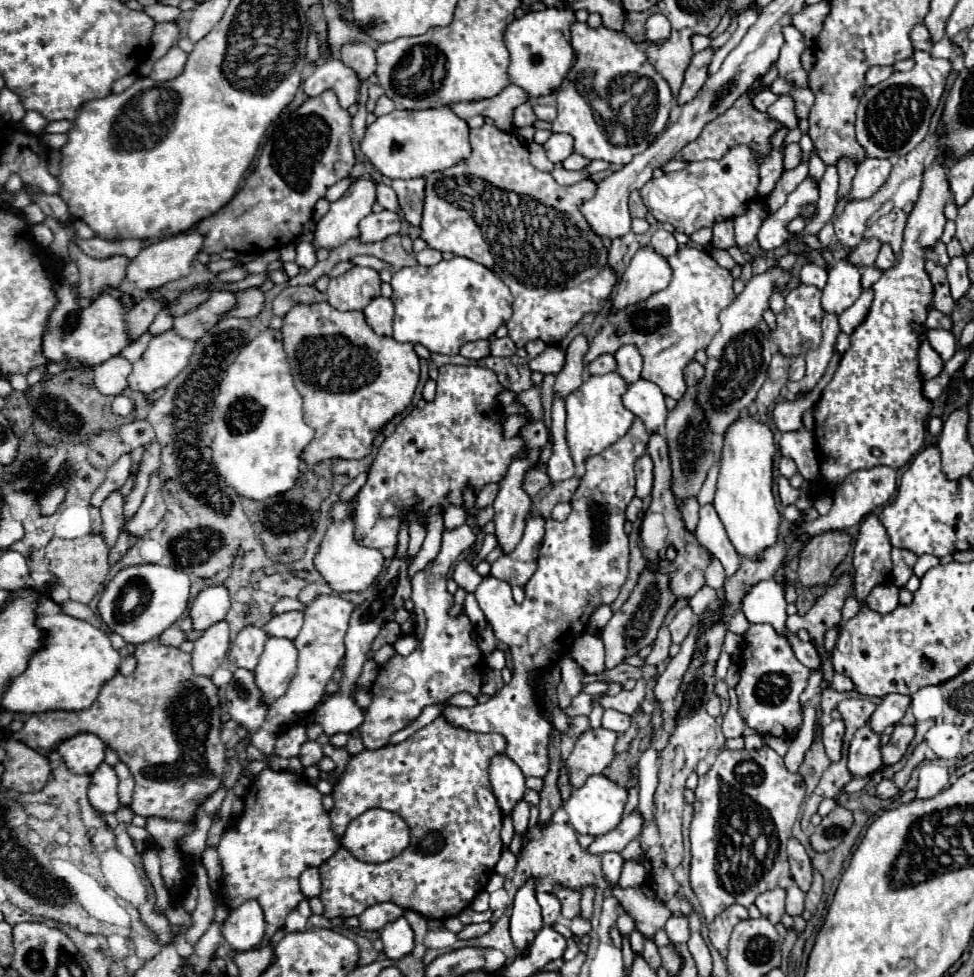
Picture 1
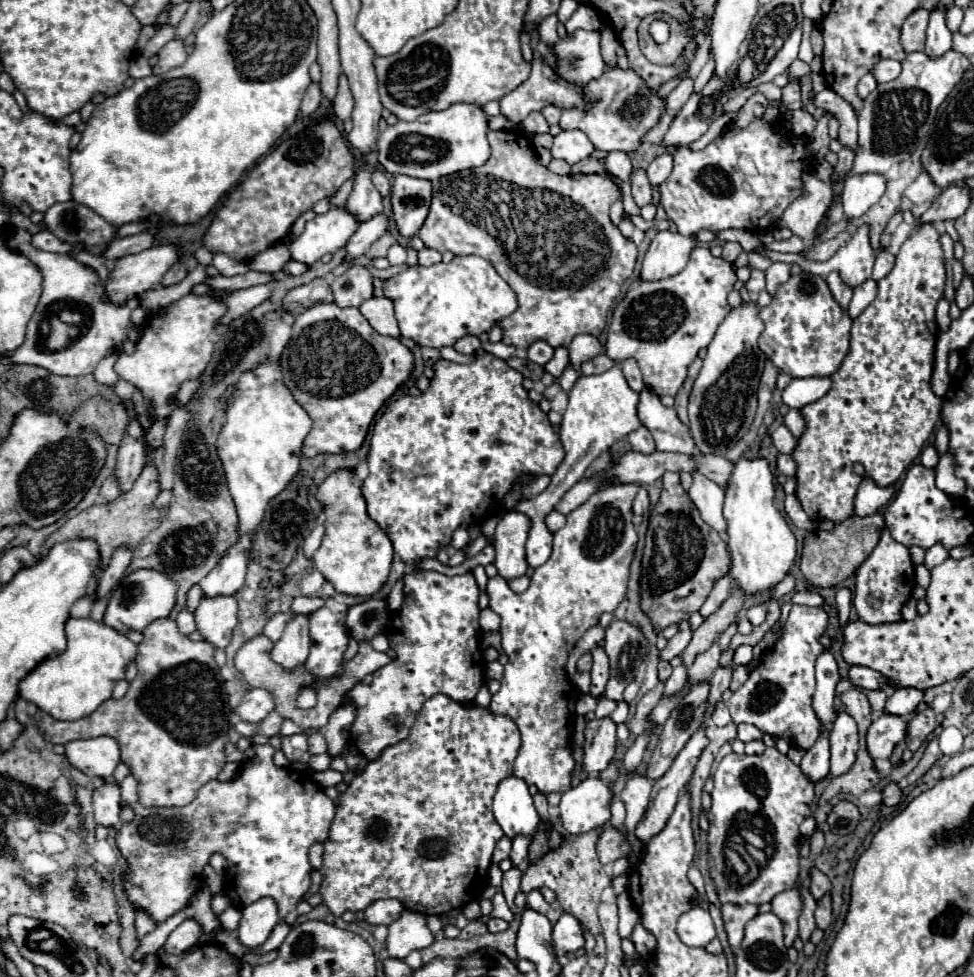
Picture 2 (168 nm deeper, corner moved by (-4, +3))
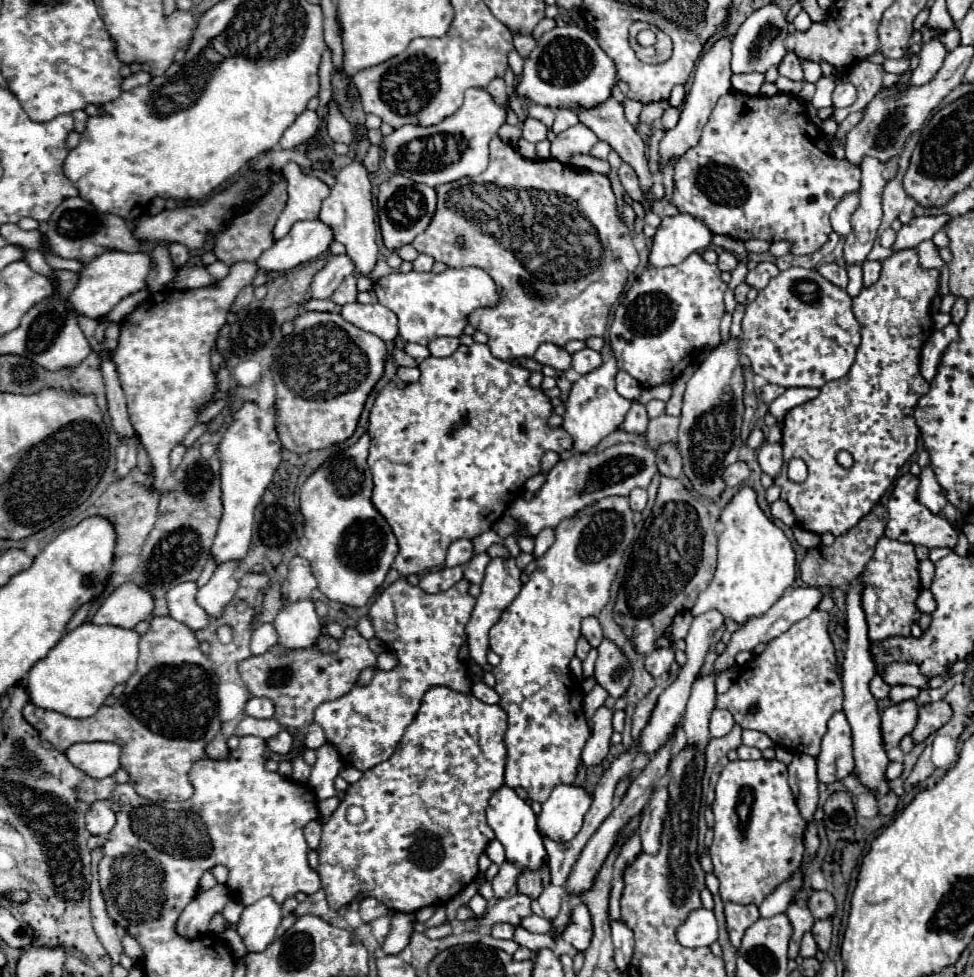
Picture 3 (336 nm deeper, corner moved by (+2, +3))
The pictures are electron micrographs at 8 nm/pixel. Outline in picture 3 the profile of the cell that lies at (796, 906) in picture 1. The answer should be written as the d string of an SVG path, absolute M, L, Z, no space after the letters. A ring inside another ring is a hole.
M810 932L804 934L802 944L800 944L800 954L802 954L802 958L814 958L816 952L818 952L818 946L816 946L812 934L810 934Z

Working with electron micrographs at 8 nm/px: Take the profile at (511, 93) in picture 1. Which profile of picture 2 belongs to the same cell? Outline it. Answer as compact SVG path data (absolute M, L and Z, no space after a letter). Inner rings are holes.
M538 27L534 29L531 38L531 46L534 54L532 60L532 72L530 72L530 78L526 82L522 82L516 90L512 90L510 94L502 96L500 98L500 114L506 116L512 124L520 124L532 110L542 110L544 106L548 104L554 104L558 108L572 108L572 106L580 106L580 108L588 108L588 104L580 98L580 90L576 90L576 86L562 86L560 82L548 78L544 71L548 71L548 68L542 62L542 54L546 52L547 46L539 40Z

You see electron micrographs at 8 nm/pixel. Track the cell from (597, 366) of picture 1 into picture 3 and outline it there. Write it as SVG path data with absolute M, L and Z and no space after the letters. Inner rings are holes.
M584 348L584 350L572 354L572 368L574 368L578 374L588 374L588 372L596 370L600 364L602 364L600 352L594 352L594 350L590 350L590 348Z

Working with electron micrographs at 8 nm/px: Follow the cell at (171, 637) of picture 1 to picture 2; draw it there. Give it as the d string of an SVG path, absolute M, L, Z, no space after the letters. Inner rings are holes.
M182 610L182 612L178 614L176 624L178 624L178 630L180 630L182 634L186 634L186 636L196 630L196 626L194 626L194 616L192 616L188 610Z

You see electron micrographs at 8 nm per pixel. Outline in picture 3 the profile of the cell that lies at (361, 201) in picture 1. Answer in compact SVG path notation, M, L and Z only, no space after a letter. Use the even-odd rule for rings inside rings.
M320 220L296 222L292 230L276 240L258 260L258 268L266 272L290 270L298 264L318 258L332 244L332 230Z

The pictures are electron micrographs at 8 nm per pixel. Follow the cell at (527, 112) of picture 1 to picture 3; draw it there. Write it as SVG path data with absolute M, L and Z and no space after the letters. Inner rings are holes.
M528 118L524 122L524 138L532 144L540 142L540 140L546 140L546 134L548 134L548 128L542 124L542 122L536 122L534 118Z

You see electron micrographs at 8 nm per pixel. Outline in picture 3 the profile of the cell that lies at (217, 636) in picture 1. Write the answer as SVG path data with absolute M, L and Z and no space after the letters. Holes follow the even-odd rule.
M222 562L216 566L216 572L212 574L212 578L208 580L206 586L202 586L196 594L198 604L212 616L220 616L224 606L228 602L232 602L236 588L238 588L238 580L234 578L234 572L238 568L238 562Z

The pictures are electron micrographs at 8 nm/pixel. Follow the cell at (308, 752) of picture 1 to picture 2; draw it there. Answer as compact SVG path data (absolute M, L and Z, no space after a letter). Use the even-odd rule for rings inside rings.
M314 732L308 736L308 750L310 754L324 754L328 752L328 744L320 732Z

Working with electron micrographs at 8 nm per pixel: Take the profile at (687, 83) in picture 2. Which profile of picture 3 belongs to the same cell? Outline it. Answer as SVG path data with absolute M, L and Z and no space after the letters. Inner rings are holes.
M666 100L646 104L646 106L642 108L642 112L640 112L640 122L648 122L648 124L650 124L650 122L658 120L658 118L664 114L666 108L668 108L668 102L666 102Z

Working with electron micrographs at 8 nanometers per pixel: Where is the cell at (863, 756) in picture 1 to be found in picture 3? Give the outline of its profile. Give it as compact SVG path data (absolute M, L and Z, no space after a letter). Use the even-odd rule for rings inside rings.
M914 698L886 708L882 712L882 736L886 750L898 746L902 736L914 730L916 720L918 720L918 704Z

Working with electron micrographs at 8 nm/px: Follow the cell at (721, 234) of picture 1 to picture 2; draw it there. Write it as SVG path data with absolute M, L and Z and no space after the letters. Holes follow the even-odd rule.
M724 242L722 244L722 258L728 262L734 262L740 252L742 252L742 246L738 242Z

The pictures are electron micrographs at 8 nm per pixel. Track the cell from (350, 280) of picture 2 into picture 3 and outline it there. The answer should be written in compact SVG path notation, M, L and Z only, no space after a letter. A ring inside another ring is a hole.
M350 274L348 278L344 278L344 282L340 284L340 288L334 292L332 296L332 302L338 304L338 306L344 306L344 304L350 304L356 300L356 276Z

